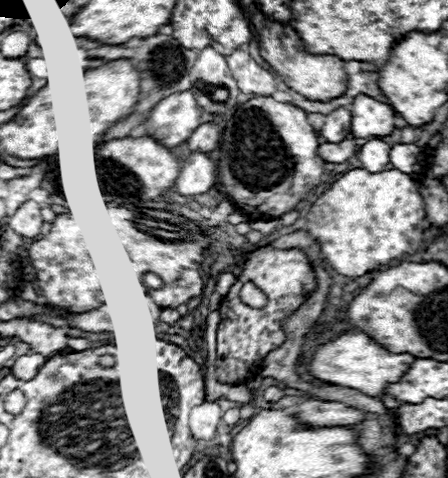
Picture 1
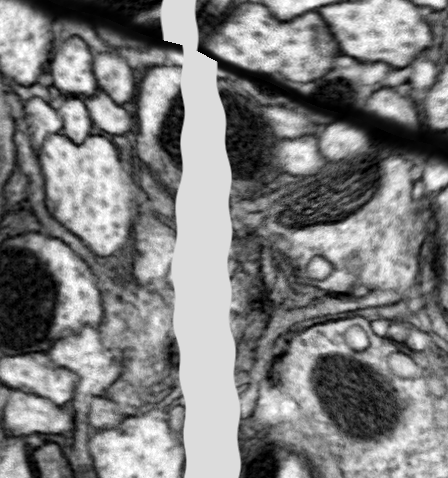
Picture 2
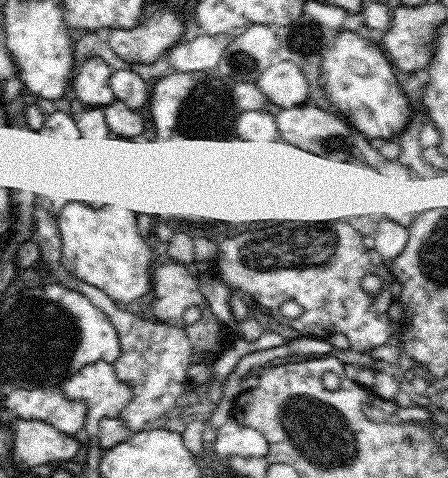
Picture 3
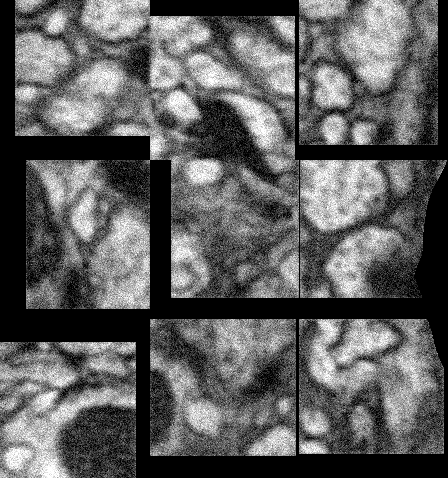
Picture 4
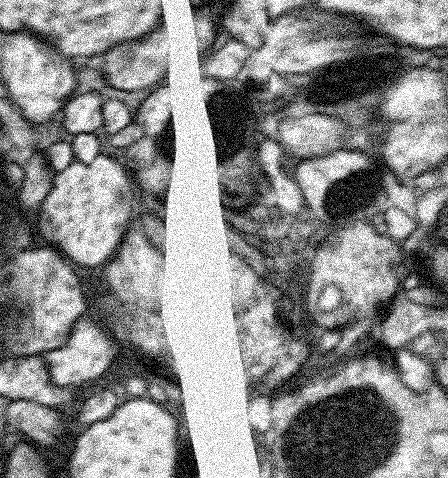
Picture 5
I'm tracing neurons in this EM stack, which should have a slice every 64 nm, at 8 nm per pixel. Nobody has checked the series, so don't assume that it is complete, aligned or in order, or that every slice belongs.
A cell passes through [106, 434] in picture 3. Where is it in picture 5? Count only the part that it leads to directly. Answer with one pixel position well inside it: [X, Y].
[102, 405]

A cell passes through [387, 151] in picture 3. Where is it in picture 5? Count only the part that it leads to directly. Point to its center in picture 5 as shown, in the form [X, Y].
[429, 180]

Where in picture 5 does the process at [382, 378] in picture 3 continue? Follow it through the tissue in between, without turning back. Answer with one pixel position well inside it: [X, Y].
[415, 373]

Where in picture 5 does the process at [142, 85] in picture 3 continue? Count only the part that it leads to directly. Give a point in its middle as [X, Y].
[117, 119]

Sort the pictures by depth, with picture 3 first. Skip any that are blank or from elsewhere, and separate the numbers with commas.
3, 2, 1, 4, 5

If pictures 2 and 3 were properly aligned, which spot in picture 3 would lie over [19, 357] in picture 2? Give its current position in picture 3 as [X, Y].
[37, 391]

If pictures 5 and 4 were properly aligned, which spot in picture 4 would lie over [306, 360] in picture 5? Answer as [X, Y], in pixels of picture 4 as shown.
[171, 330]

